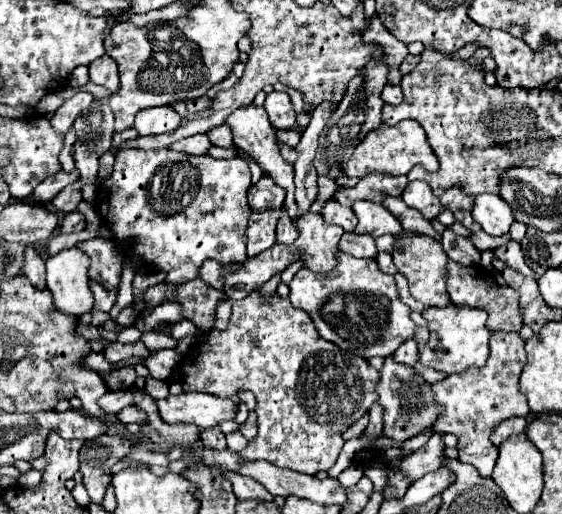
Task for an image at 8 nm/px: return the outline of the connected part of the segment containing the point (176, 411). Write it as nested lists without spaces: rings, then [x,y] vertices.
[[[198,392],[168,396],[156,404],[164,422],[196,424],[198,428],[212,428],[226,420],[234,420],[238,412],[238,404],[234,404],[230,398],[216,398],[212,394]]]

